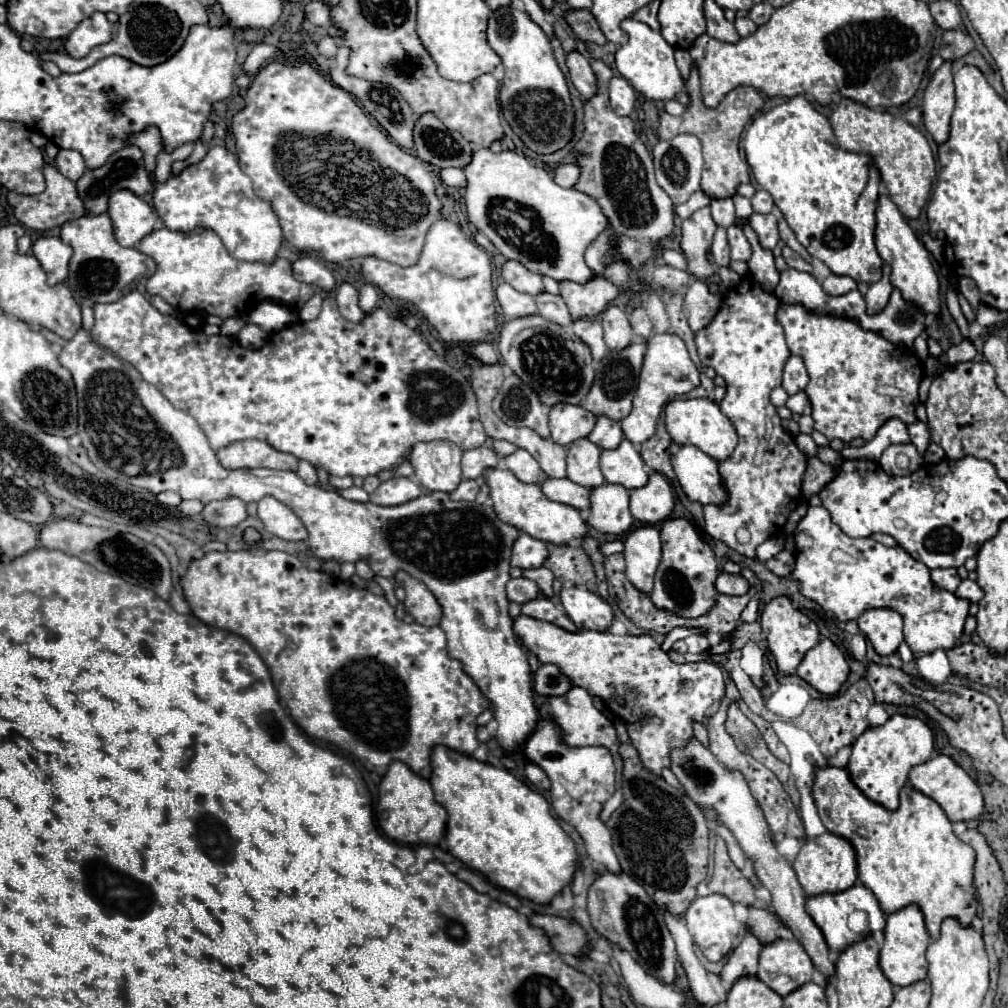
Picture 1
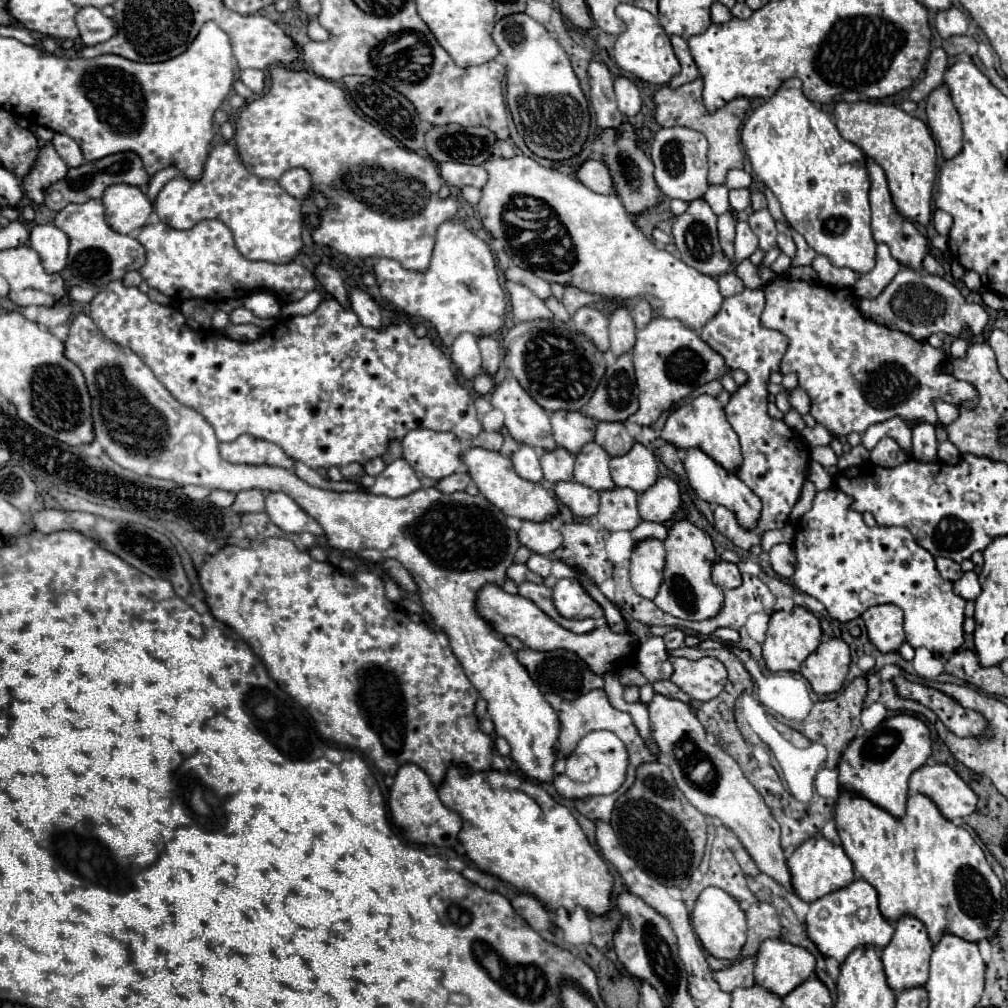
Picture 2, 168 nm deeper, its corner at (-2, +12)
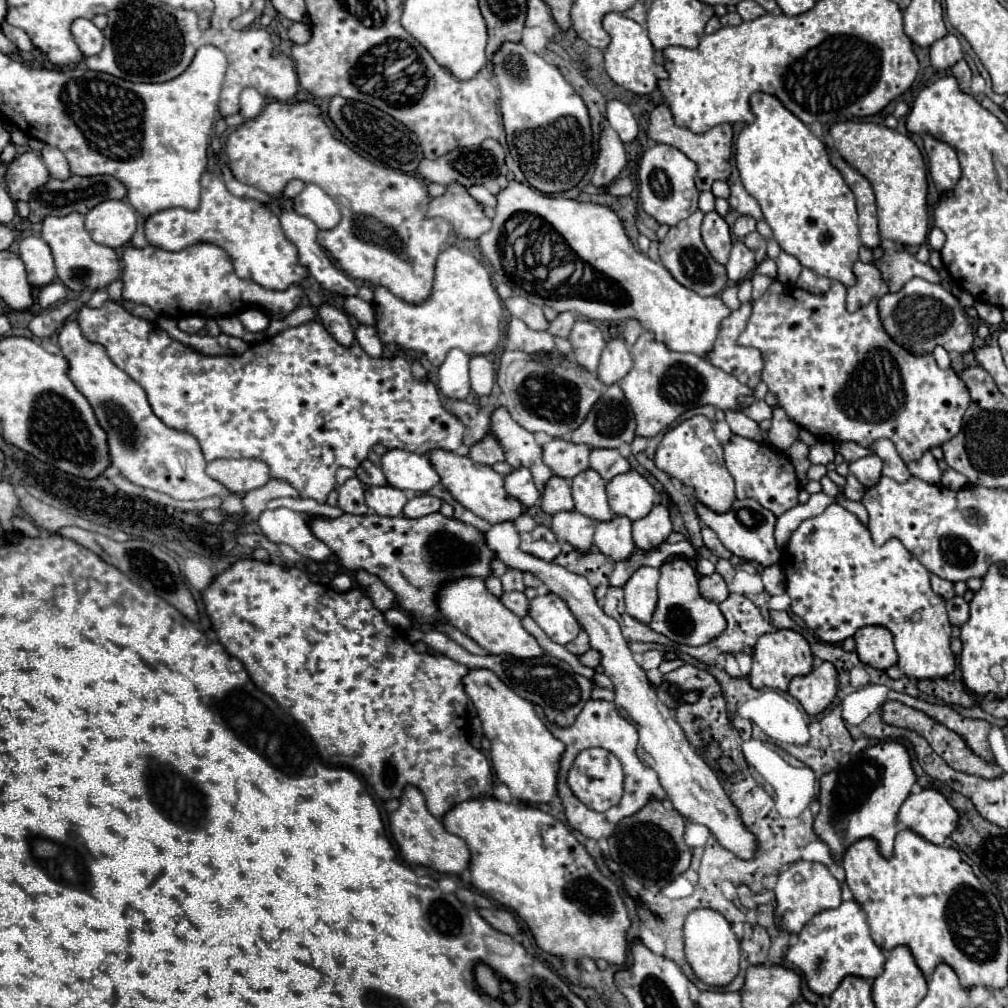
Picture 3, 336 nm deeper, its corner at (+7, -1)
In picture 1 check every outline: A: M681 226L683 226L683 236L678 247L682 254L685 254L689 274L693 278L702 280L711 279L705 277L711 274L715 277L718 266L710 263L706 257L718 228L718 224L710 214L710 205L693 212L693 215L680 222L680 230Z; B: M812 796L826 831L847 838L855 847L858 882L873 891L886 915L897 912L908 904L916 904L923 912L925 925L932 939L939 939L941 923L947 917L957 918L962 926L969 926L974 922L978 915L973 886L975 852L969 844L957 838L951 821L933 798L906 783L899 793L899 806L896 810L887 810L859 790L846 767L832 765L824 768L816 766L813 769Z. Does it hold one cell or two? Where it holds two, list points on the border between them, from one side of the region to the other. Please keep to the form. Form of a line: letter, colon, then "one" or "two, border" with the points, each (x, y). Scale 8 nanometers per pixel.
A: one
B: one

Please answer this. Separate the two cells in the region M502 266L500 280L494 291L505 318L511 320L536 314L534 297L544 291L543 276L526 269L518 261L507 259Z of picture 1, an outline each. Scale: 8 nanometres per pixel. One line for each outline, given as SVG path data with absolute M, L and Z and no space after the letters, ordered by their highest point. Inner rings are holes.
M507 259L502 266L500 280L509 283L515 290L533 297L544 291L543 276L526 269L521 262Z
M502 280L497 282L495 288L496 300L499 300L501 310L507 320L528 317L530 314L537 313L537 305L533 295L519 292Z

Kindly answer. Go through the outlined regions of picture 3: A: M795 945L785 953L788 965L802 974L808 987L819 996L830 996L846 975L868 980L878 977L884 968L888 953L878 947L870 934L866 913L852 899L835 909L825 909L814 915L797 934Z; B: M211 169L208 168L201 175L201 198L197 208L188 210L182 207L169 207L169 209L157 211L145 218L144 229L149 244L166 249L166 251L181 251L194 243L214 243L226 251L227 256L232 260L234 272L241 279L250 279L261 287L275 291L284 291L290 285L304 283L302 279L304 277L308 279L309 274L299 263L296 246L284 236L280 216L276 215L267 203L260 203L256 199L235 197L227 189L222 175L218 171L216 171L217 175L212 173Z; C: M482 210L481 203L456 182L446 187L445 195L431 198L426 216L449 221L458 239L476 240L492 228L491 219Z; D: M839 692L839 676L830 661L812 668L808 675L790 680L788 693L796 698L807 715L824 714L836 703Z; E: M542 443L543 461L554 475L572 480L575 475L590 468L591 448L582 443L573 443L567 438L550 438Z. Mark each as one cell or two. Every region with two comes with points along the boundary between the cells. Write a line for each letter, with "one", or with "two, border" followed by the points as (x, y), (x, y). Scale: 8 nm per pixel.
A: one
B: one
C: one
D: one
E: one

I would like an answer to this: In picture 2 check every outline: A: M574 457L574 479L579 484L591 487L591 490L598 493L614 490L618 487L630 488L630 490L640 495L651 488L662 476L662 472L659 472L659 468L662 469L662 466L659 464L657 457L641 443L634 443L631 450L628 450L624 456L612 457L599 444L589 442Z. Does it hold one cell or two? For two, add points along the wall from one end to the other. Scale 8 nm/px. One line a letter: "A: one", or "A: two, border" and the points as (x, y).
A: two, border (612, 457), (608, 461), (608, 466), (610, 477), (616, 486)

